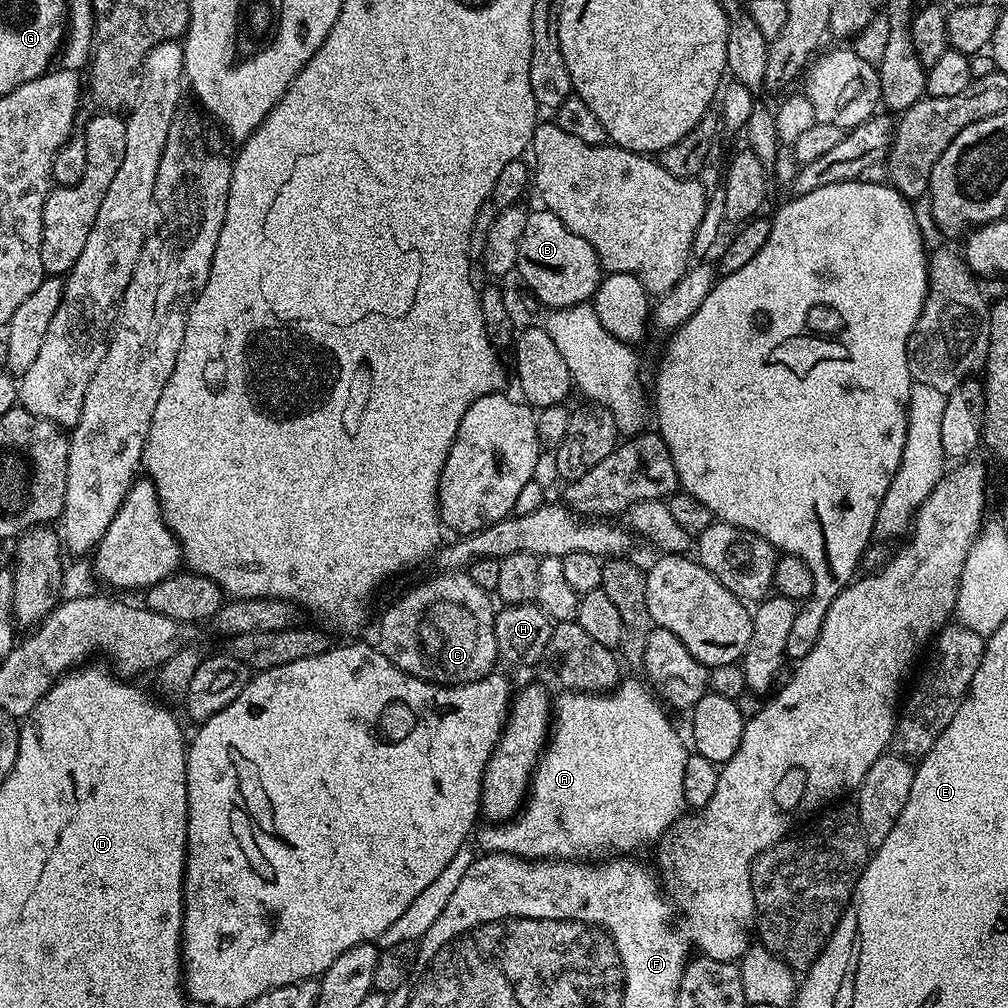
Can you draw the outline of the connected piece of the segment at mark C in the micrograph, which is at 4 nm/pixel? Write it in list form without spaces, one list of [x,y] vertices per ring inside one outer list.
[[[444,570],[439,573],[441,576],[432,576],[429,580],[421,582],[417,588],[412,588],[405,594],[401,600],[396,600],[384,612],[384,617],[380,620],[380,641],[378,647],[386,658],[390,658],[390,662],[394,662],[394,666],[398,666],[408,676],[416,676],[420,680],[429,680],[431,684],[441,686],[451,686],[454,684],[469,684],[475,680],[481,680],[482,677],[493,671],[498,664],[498,642],[494,636],[494,622],[496,621],[497,609],[492,608],[493,597],[483,588],[478,586],[478,582],[470,579],[467,571],[464,570]]]

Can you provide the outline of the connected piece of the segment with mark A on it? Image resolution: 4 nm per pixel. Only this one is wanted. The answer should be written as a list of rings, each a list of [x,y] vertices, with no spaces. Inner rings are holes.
[[[621,679],[620,683],[610,692],[574,692],[565,691],[565,696],[556,696],[554,700],[554,723],[550,728],[548,743],[536,770],[532,773],[532,783],[522,805],[522,811],[507,822],[496,822],[491,826],[481,827],[480,844],[485,853],[501,852],[507,856],[520,856],[523,860],[574,860],[592,862],[597,858],[608,858],[613,854],[632,854],[635,848],[644,848],[647,844],[655,845],[685,815],[686,805],[682,794],[682,773],[686,771],[686,758],[689,749],[684,749],[684,740],[676,733],[674,725],[668,721],[663,712],[661,701],[643,683],[636,680]]]

